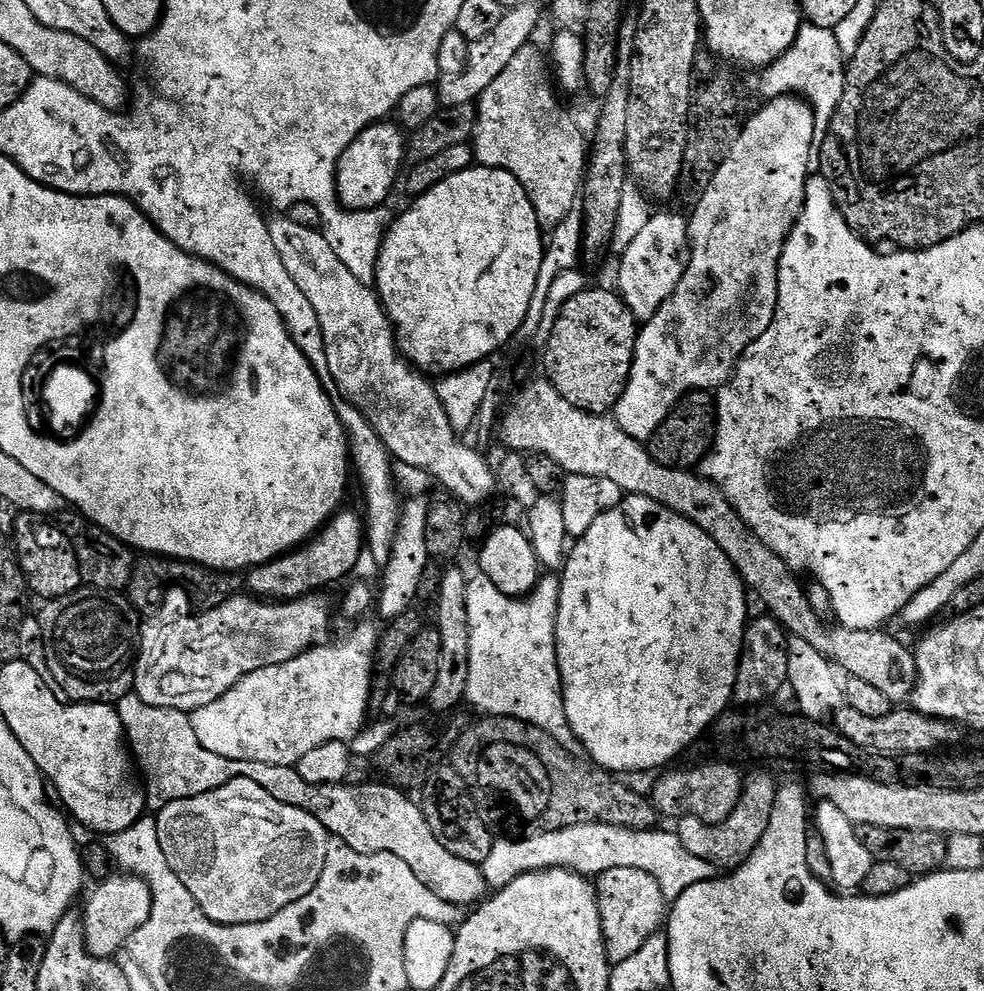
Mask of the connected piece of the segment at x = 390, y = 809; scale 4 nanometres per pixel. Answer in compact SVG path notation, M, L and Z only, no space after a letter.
M134 694L123 696L118 701L118 711L127 747L142 777L149 809L159 810L175 800L194 798L198 794L218 790L238 778L246 778L250 782L258 782L258 786L262 786L270 798L278 798L278 802L286 802L286 806L314 814L314 818L318 818L318 822L322 822L328 831L329 837L341 840L350 846L350 850L358 850L358 854L385 852L394 854L394 858L402 858L402 862L406 862L406 866L410 866L417 878L434 890L434 894L438 894L445 905L475 905L483 901L489 891L490 885L481 865L471 864L450 854L450 850L446 850L446 846L434 838L434 830L430 830L426 822L424 809L399 787L387 782L314 786L306 782L302 774L298 774L295 766L287 768L266 762L242 762L222 758L222 754L206 750L206 746L198 742L198 734L194 734L189 713L150 706Z

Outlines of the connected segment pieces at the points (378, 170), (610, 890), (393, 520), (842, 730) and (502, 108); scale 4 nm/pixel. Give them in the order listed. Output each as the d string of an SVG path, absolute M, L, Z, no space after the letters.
M392 122L372 124L362 130L342 154L336 171L336 194L347 211L370 212L387 205L396 179L401 179L406 164L406 132L399 123L388 123Z
M618 866L614 870L606 870L598 877L598 895L600 898L600 917L603 920L604 945L608 955L608 963L615 966L626 962L630 954L635 954L646 938L665 927L670 915L670 901L662 894L662 886L646 870L630 870L630 866Z
M333 395L332 405L338 414L339 421L347 430L350 462L355 473L357 470L364 490L366 548L372 552L378 566L384 568L392 557L392 545L394 545L402 509L402 500L398 498L400 494L393 478L392 457L388 453L388 448L378 438L377 432L370 426L368 419L344 396Z
M908 706L897 707L882 718L870 718L867 714L858 714L858 710L842 707L834 715L834 727L841 736L845 736L856 748L864 752L881 752L891 756L905 756L919 752L935 753L943 744L948 744L958 732L957 725L949 720L938 720L935 716L926 716Z
M535 46L518 50L510 66L480 95L474 137L475 163L514 174L528 191L538 222L548 230L556 228L577 207L590 151L586 132L584 136L575 118L560 105L555 91L545 53L543 56Z

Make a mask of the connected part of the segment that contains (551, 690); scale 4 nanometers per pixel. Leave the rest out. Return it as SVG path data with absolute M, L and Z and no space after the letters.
M482 574L473 575L466 590L470 618L470 674L464 700L485 717L509 716L546 730L566 751L581 751L580 739L566 718L564 691L556 657L556 623L560 576L544 574L523 598L502 594Z

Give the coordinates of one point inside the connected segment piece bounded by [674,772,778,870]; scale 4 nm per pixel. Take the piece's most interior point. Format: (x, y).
(728, 845)

